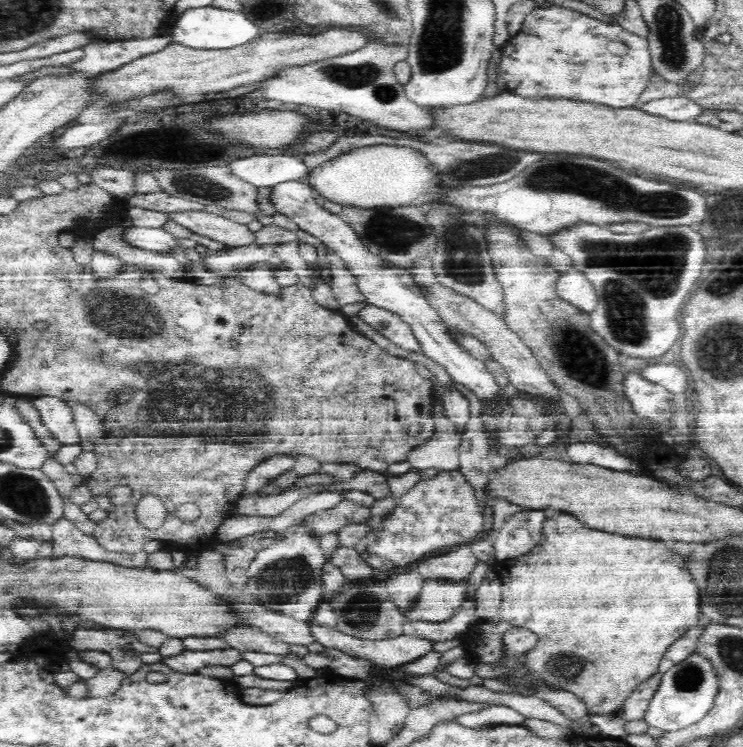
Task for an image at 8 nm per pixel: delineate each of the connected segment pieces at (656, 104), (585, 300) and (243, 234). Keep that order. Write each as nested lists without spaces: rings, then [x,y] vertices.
[[[680,95],[658,98],[646,103],[636,102],[631,108],[640,109],[650,116],[658,116],[672,122],[690,121],[702,114],[702,107]]]
[[[574,267],[566,273],[559,273],[556,292],[562,300],[587,313],[591,313],[599,305],[591,281]]]
[[[172,210],[163,214],[169,222],[230,246],[246,246],[256,240],[255,232],[248,225],[204,210]]]

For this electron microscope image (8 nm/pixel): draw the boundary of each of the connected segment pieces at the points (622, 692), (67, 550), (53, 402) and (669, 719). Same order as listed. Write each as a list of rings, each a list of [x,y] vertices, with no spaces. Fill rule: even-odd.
[[[562,512],[558,516],[552,516],[552,519],[544,520],[544,530],[541,532],[541,538],[534,547],[532,552],[528,552],[526,556],[520,558],[506,559],[499,562],[494,567],[492,574],[502,578],[502,594],[504,594],[504,602],[502,602],[502,612],[500,616],[494,620],[479,621],[476,626],[466,633],[466,640],[462,640],[465,644],[465,653],[478,659],[479,664],[494,662],[501,656],[502,636],[506,630],[510,628],[528,628],[532,632],[536,632],[540,636],[540,644],[530,652],[526,663],[534,669],[535,674],[546,681],[548,685],[552,685],[559,689],[572,691],[585,704],[588,712],[605,713],[617,711],[624,704],[625,698],[646,678],[652,677],[658,673],[658,665],[662,655],[666,649],[672,645],[680,636],[686,634],[692,627],[698,627],[702,620],[702,607],[700,604],[700,589],[696,586],[696,581],[692,577],[692,573],[687,566],[682,566],[678,560],[682,560],[680,556],[676,556],[673,544],[669,541],[660,539],[649,539],[648,537],[632,537],[618,536],[618,534],[608,534],[602,530],[590,530],[584,528],[584,524],[576,518],[576,516],[568,516],[569,512]],[[578,604],[584,604],[582,608],[578,608]]]
[[[68,519],[60,520],[58,524],[51,527],[53,542],[53,558],[64,555],[74,555],[83,559],[104,561],[107,563],[122,566],[144,567],[146,562],[146,551],[136,551],[135,553],[110,552],[100,546],[100,543],[92,536],[86,536],[80,532]]]
[[[48,396],[33,398],[32,403],[39,412],[42,426],[56,442],[62,445],[80,443],[78,431],[72,425],[65,401]]]
[[[695,654],[661,676],[654,696],[648,701],[644,722],[664,731],[673,731],[698,722],[710,708],[717,692],[717,679],[711,664]]]

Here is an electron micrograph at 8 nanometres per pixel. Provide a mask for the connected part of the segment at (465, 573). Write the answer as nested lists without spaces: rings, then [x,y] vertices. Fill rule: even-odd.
[[[469,546],[458,548],[456,552],[448,552],[446,556],[436,556],[424,564],[417,565],[416,570],[428,581],[465,584],[480,561]]]

